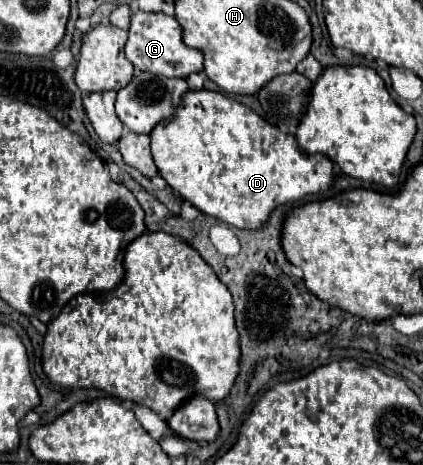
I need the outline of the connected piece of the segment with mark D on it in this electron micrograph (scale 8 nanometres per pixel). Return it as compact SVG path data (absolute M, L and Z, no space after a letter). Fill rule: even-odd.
M187 91L173 119L151 133L159 175L193 207L237 229L257 231L285 203L321 195L335 183L335 163L303 151L297 139L279 131L247 105L217 91Z

